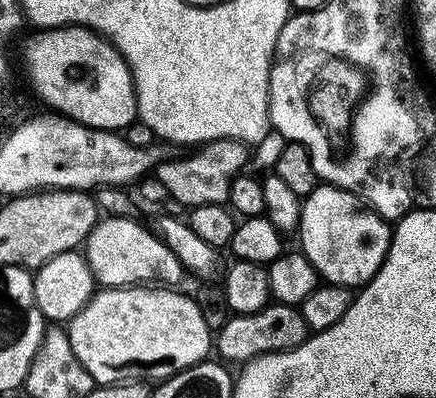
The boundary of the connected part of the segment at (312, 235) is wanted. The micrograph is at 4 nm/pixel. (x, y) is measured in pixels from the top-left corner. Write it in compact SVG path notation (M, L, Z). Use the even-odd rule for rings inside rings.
M320 186L316 188L314 194L303 200L303 213L297 239L303 243L301 245L303 255L309 258L309 262L313 262L320 277L328 284L336 284L352 290L366 288L372 278L379 273L389 254L392 235L393 228L388 221L384 220L374 208L368 206L353 193L346 192L344 188Z

